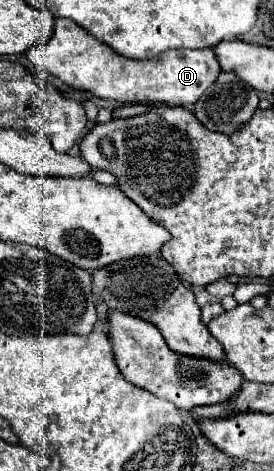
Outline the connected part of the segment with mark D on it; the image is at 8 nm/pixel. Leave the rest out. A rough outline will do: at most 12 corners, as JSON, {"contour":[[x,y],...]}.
{"contour":[[68,18],[38,70],[124,104],[190,106],[222,72],[212,48],[122,58]]}

